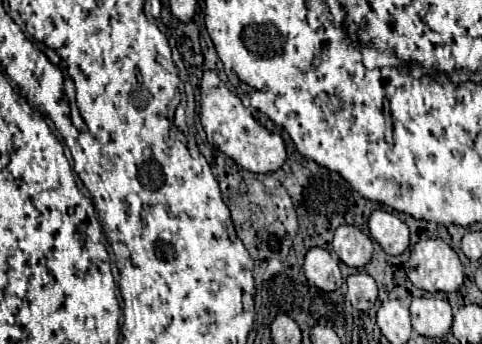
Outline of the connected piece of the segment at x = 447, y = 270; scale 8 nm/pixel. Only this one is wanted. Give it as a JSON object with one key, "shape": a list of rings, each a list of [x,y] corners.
{"shape":[[[419,239],[405,263],[409,281],[423,291],[457,291],[463,283],[463,263],[441,239]]]}

